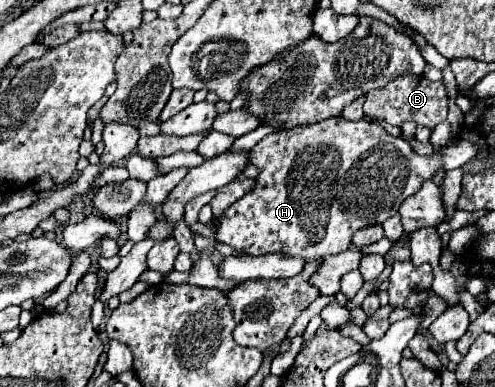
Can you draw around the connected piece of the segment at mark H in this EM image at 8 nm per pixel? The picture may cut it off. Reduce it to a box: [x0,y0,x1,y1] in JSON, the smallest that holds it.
[216,116,476,260]

